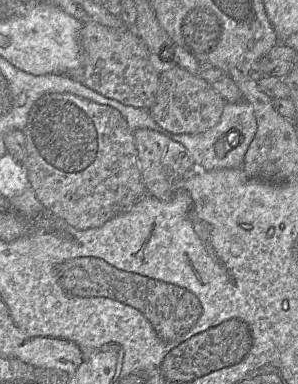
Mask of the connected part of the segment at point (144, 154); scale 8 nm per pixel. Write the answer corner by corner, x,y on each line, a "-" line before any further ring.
139,128
132,134
146,193
160,200
170,199
174,189
194,171
195,164
189,151
180,143
151,129

